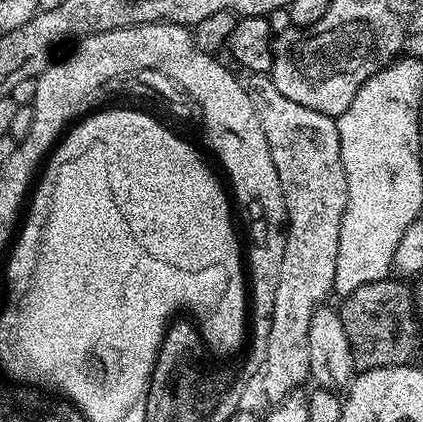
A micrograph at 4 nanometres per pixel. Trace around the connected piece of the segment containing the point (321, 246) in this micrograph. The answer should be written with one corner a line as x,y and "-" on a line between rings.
253,73
247,79
249,81
246,81
246,88
254,103
254,111
258,111
262,131
266,131
266,143
270,143
270,159
274,159
274,167
282,183
288,212
286,255
282,255
282,275
278,275
278,291
274,294
270,339
266,339
266,359
262,376
259,378
265,395
270,399
269,402
275,403
287,397
289,393
299,390
304,380
306,382
309,380
311,367
307,340
310,321
316,309
328,301
328,293
333,292
334,267
338,267
338,235
342,227
342,215
346,211
348,188
335,120
318,111
310,111
310,107
302,107
302,103
294,103
294,99
286,99
286,95
282,95
282,91
274,87
269,74

